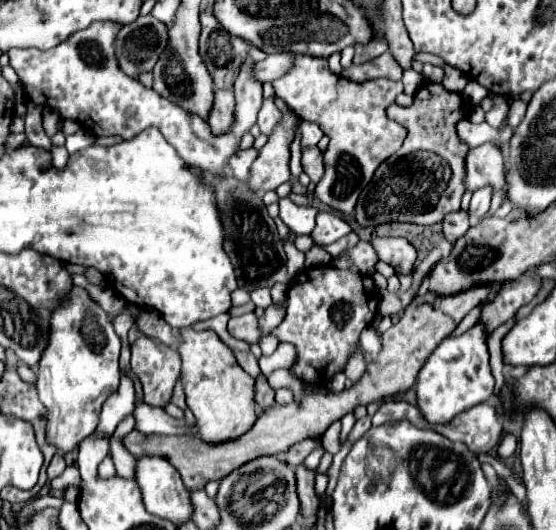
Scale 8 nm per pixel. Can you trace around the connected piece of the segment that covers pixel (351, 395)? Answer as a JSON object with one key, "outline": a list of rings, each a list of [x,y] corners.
{"outline":[[[471,287],[471,291],[461,291],[459,295],[447,295],[447,297],[435,297],[431,293],[417,295],[405,309],[403,317],[381,335],[381,353],[367,365],[367,377],[361,377],[353,387],[343,389],[341,393],[333,393],[329,389],[315,389],[311,395],[307,395],[299,403],[291,405],[275,405],[261,413],[261,417],[255,421],[253,429],[243,435],[235,443],[221,443],[221,445],[209,445],[203,443],[195,435],[195,439],[179,439],[179,437],[165,437],[165,435],[145,435],[133,429],[129,435],[125,435],[123,447],[135,457],[141,459],[145,455],[155,455],[167,459],[181,475],[185,487],[189,491],[205,489],[209,481],[221,481],[231,471],[241,467],[247,461],[253,461],[263,455],[277,455],[285,453],[291,445],[303,441],[303,439],[321,439],[323,433],[329,429],[331,423],[339,421],[343,415],[353,413],[359,405],[369,405],[379,399],[389,399],[397,393],[405,393],[415,385],[415,375],[419,373],[419,367],[427,361],[427,355],[443,341],[447,335],[451,335],[461,319],[477,307],[489,293],[489,287]]]}

